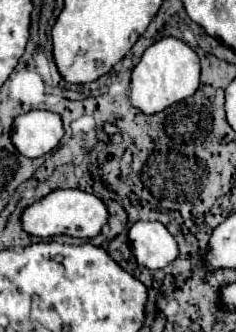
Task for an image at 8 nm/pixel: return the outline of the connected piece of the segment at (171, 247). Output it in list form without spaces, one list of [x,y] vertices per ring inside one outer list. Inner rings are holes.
[[[136,222],[130,228],[132,252],[138,264],[156,270],[176,260],[178,242],[162,222]]]

